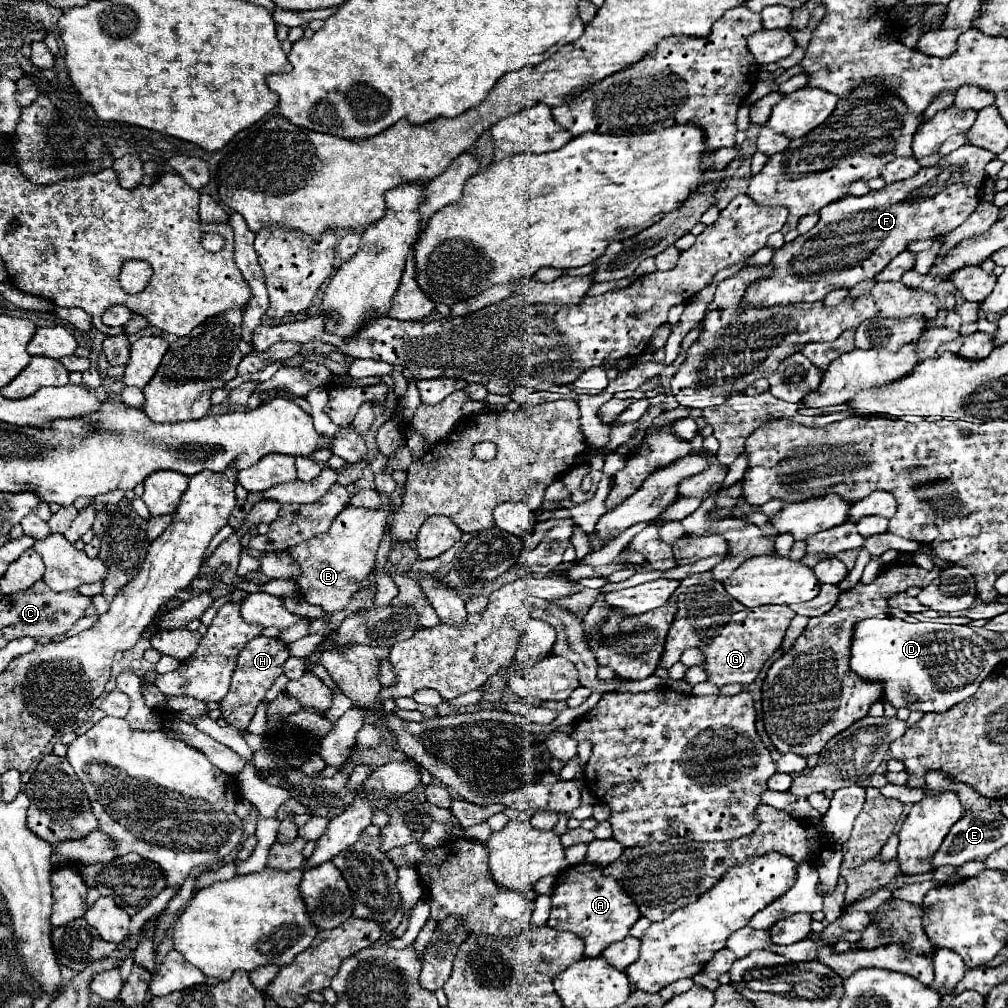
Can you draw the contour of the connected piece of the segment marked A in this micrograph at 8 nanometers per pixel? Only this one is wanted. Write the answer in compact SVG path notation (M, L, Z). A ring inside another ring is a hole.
M581 861L577 865L571 865L569 871L565 871L564 881L557 881L553 889L551 917L547 921L549 927L571 931L577 937L585 941L585 955L587 957L599 957L611 943L623 941L629 935L629 929L637 923L641 917L639 907L631 897L623 891L623 887L613 879L603 875L603 867L595 863ZM571 891L575 891L573 903L567 904Z

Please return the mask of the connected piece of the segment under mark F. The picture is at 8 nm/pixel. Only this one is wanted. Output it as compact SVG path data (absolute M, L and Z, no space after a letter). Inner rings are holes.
M963 145L963 147L959 147L957 151L953 151L951 155L941 157L939 165L935 165L933 169L921 169L917 175L905 179L905 181L903 181L903 187L887 185L885 189L881 189L881 191L871 191L871 193L867 193L867 195L863 195L863 197L845 197L845 199L839 199L839 201L835 201L835 203L829 203L827 207L823 207L819 223L817 223L809 233L799 235L799 237L795 239L795 243L787 243L783 249L775 251L775 255L773 255L773 259L771 259L771 265L775 267L775 269L773 269L773 275L767 277L767 279L763 279L763 281L759 281L759 285L753 285L753 287L747 291L747 305L791 305L791 303L801 303L801 301L821 301L827 293L835 291L833 285L839 287L839 289L843 289L843 287L853 287L853 285L857 285L857 283L863 281L863 279L875 277L875 275L877 275L879 271L883 271L901 251L907 249L907 243L909 243L909 241L913 241L913 239L935 239L935 237L939 237L939 235L945 235L945 233L953 231L953 229L959 227L959 225L975 211L975 207L979 205L983 181L985 181L985 177L987 177L985 165L987 165L993 157L995 157L995 155L993 155L991 151L987 151L987 149L981 149L981 147L975 147L975 145Z

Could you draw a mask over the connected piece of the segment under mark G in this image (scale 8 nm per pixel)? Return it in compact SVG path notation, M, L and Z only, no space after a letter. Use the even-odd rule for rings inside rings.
M763 605L753 609L743 609L731 617L729 625L723 625L719 629L719 635L701 649L705 655L705 671L709 675L707 681L715 683L717 687L729 685L729 683L741 683L749 685L759 675L763 663L781 647L781 641L785 637L785 631L795 617L795 611L785 605Z

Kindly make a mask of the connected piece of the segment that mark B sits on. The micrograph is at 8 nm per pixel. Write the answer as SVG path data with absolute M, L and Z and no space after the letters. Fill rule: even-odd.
M381 495L381 509L359 509L348 505L335 517L327 533L311 537L289 549L291 557L299 563L301 575L295 579L301 597L321 607L327 613L341 611L359 589L359 581L373 571L377 547L381 543L385 521L389 515L389 495Z

